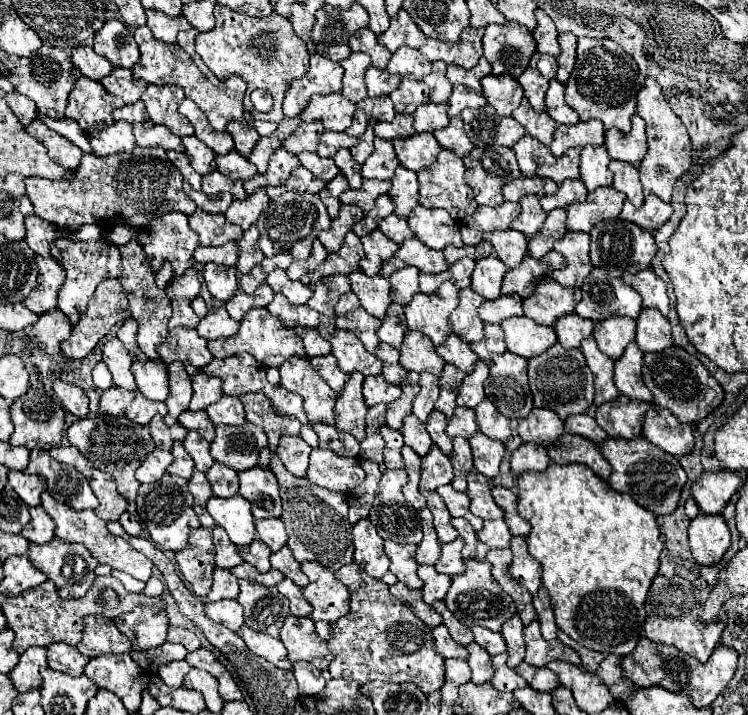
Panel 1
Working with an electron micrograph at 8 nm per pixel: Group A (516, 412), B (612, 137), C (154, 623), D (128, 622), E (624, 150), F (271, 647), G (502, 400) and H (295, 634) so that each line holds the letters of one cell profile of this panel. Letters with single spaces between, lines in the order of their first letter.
A G
B E
C D
F
H

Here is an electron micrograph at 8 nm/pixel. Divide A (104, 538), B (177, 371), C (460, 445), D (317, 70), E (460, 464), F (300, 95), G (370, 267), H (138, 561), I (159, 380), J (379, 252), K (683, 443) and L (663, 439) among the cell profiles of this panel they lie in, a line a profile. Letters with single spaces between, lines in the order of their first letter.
A H
B
C E
D F
G J
I
K L

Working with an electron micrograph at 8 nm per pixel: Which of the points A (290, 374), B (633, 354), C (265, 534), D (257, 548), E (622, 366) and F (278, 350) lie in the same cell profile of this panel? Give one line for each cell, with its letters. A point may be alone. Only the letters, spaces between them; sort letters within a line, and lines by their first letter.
A
B E
C
D
F

